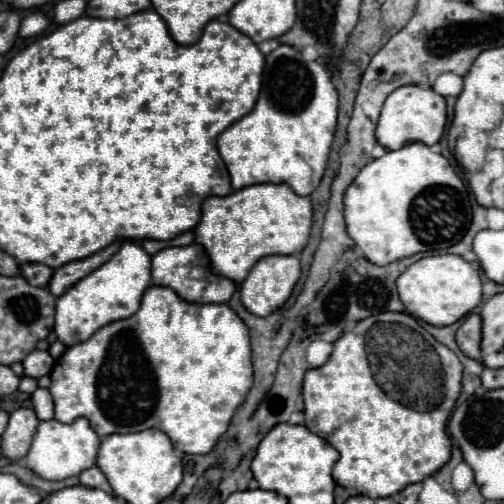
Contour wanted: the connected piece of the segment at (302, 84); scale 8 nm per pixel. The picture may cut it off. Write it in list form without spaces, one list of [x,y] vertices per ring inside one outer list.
[[[280,44],[266,56],[266,68],[262,78],[262,90],[256,106],[250,114],[236,120],[218,136],[218,152],[230,172],[232,188],[240,190],[252,184],[274,182],[288,184],[298,196],[310,196],[324,174],[330,146],[334,140],[338,116],[338,90],[330,80],[328,70],[320,62],[306,62],[294,46]]]

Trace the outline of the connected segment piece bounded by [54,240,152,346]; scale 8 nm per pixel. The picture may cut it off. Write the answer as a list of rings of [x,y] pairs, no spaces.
[[[122,242],[120,250],[106,264],[76,282],[56,300],[54,332],[58,340],[64,346],[74,346],[86,342],[106,324],[130,318],[138,310],[140,298],[150,284],[150,256],[138,242]]]

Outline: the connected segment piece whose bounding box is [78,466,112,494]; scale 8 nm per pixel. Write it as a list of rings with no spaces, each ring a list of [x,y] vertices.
[[[92,466],[92,468],[84,470],[78,478],[80,478],[80,484],[82,484],[82,486],[100,488],[100,490],[104,490],[106,494],[112,494],[112,488],[110,488],[110,484],[108,484],[106,476],[104,476],[104,474],[100,472],[100,468],[96,468],[96,466]]]

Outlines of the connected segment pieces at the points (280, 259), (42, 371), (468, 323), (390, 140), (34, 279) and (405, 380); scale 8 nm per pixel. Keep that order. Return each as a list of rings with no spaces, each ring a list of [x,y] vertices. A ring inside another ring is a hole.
[[[266,256],[254,264],[250,274],[242,282],[240,300],[248,312],[256,316],[268,316],[290,298],[298,278],[300,278],[300,260],[296,256]]]
[[[34,350],[34,352],[30,352],[26,356],[22,366],[24,366],[24,376],[40,378],[40,376],[50,374],[50,370],[54,366],[54,360],[52,360],[52,356],[46,350]]]
[[[468,314],[462,322],[462,326],[458,328],[456,332],[456,342],[458,342],[458,348],[474,358],[474,360],[480,360],[480,328],[482,328],[482,322],[480,322],[480,316],[478,314]]]
[[[400,86],[394,90],[380,112],[380,120],[376,126],[376,140],[386,150],[400,150],[410,142],[422,142],[426,146],[436,144],[446,126],[446,102],[444,96],[436,94],[432,88],[422,86]]]
[[[20,264],[20,274],[32,286],[46,286],[52,276],[52,268],[46,264]]]
[[[382,312],[382,314],[376,314],[376,316],[370,316],[370,318],[364,318],[362,322],[358,322],[350,332],[342,334],[336,342],[334,342],[334,352],[330,354],[328,362],[320,368],[312,368],[306,372],[304,376],[304,388],[302,388],[302,398],[304,398],[304,418],[306,418],[306,428],[328,440],[338,452],[340,452],[340,458],[338,462],[334,464],[334,470],[332,470],[332,478],[336,480],[336,484],[344,486],[344,488],[350,488],[354,490],[356,494],[362,494],[362,496],[368,496],[368,498],[384,498],[384,496],[392,496],[392,494],[398,494],[400,490],[404,490],[408,484],[414,484],[414,482],[422,482],[424,478],[432,476],[436,470],[440,470],[448,460],[450,460],[450,438],[446,436],[446,422],[452,414],[452,408],[456,404],[456,398],[460,394],[460,388],[462,388],[462,364],[458,360],[458,356],[448,350],[444,344],[440,344],[430,332],[426,332],[418,320],[406,312]]]

